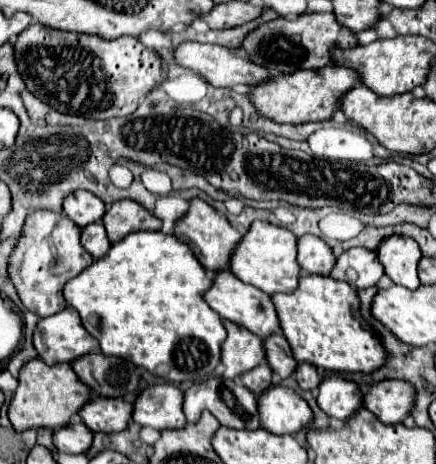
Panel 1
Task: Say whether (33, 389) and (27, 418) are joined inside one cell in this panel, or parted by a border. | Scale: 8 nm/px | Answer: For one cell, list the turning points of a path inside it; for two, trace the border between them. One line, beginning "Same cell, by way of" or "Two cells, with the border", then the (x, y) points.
Same cell, by way of (31, 404)

